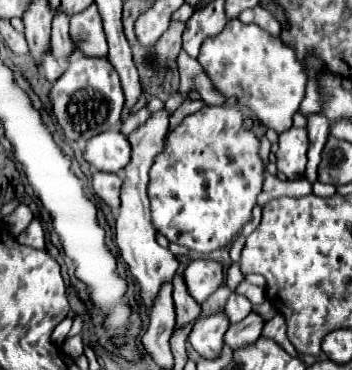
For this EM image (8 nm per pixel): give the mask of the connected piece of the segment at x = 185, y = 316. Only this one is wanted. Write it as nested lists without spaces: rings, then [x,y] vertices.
[[[177,274],[173,280],[173,298],[175,298],[175,312],[177,312],[177,326],[183,326],[199,316],[201,306],[195,302],[195,298],[187,292],[183,274]]]

